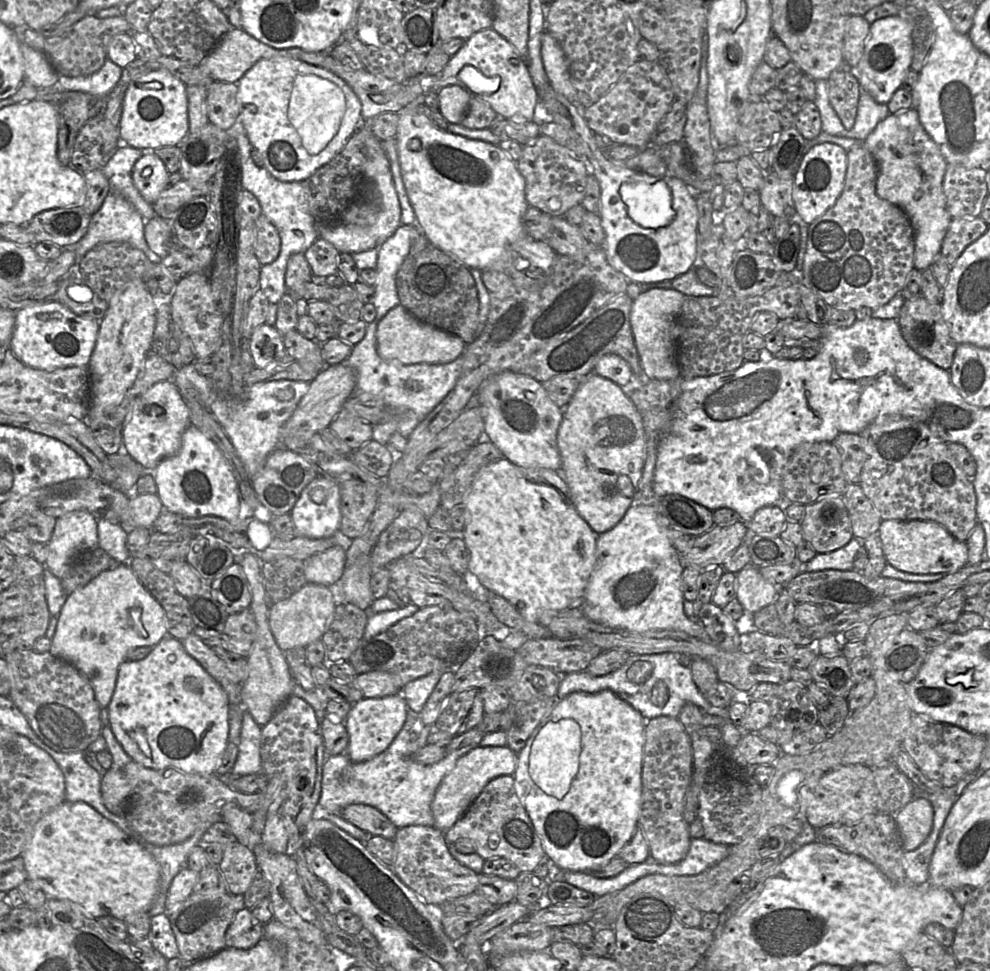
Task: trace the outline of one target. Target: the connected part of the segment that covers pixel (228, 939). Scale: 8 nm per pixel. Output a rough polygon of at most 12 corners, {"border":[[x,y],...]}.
{"border":[[251,910],[236,912],[226,948],[247,950],[264,934]]}

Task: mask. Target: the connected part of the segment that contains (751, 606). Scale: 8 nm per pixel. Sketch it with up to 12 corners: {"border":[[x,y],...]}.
{"border":[[750,563],[736,574],[736,598],[754,614],[776,601],[780,587]]}

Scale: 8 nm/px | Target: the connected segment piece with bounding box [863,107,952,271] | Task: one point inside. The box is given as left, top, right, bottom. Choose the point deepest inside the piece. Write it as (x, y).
(911, 168)

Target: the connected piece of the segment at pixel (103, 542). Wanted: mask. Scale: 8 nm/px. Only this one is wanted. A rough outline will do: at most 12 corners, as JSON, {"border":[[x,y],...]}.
{"border":[[97,519],[99,547],[116,563],[128,563],[128,532]]}

